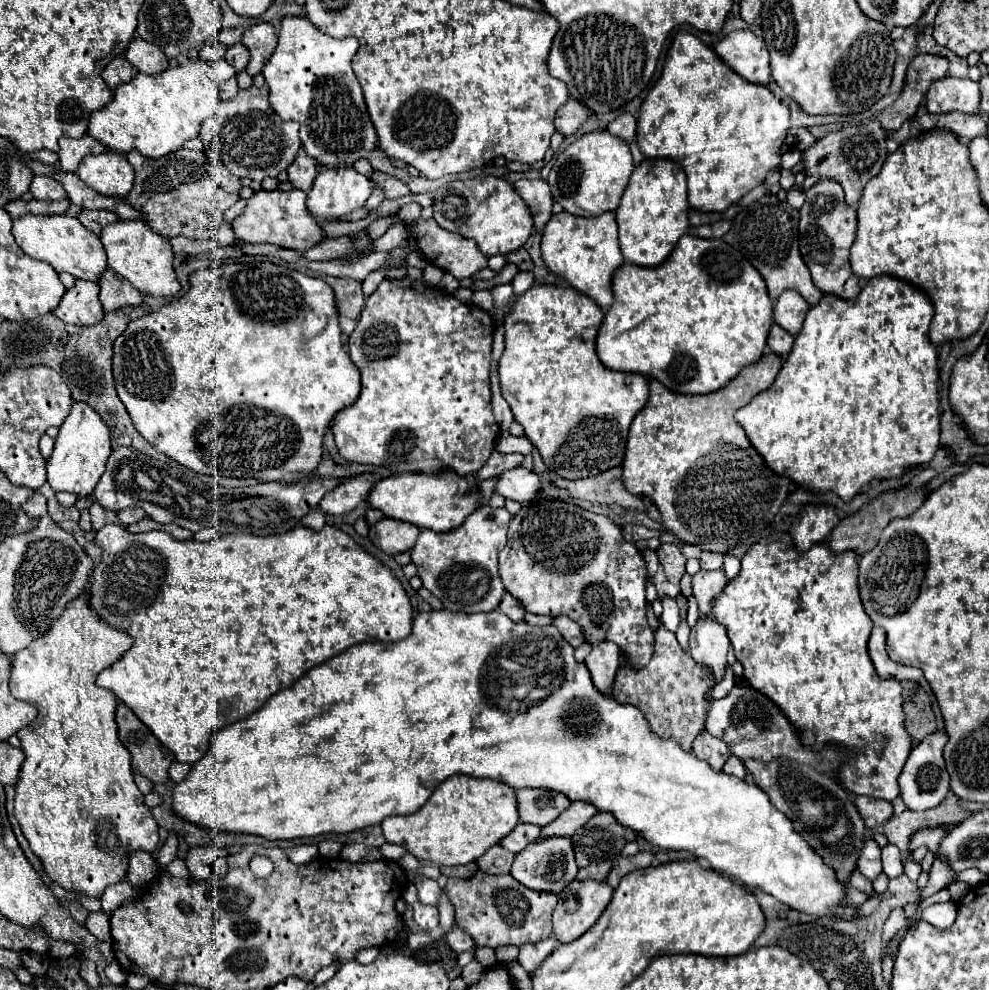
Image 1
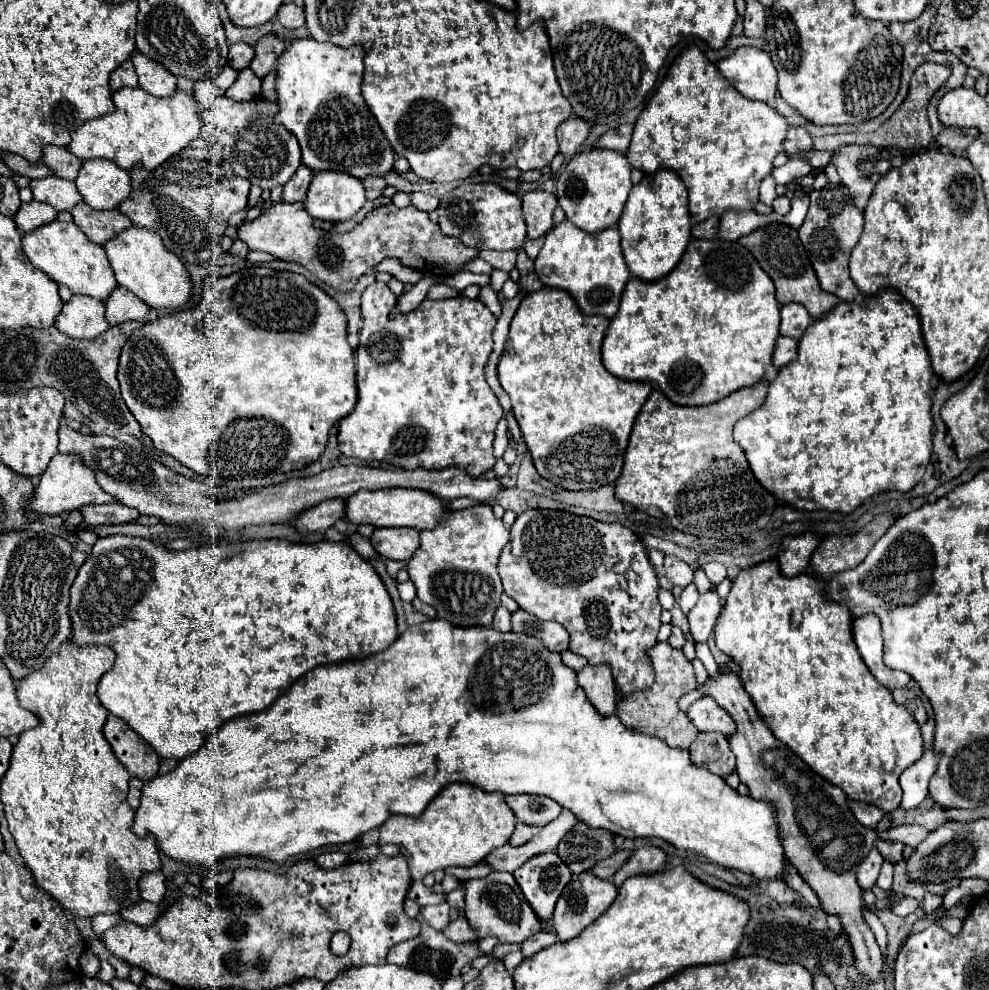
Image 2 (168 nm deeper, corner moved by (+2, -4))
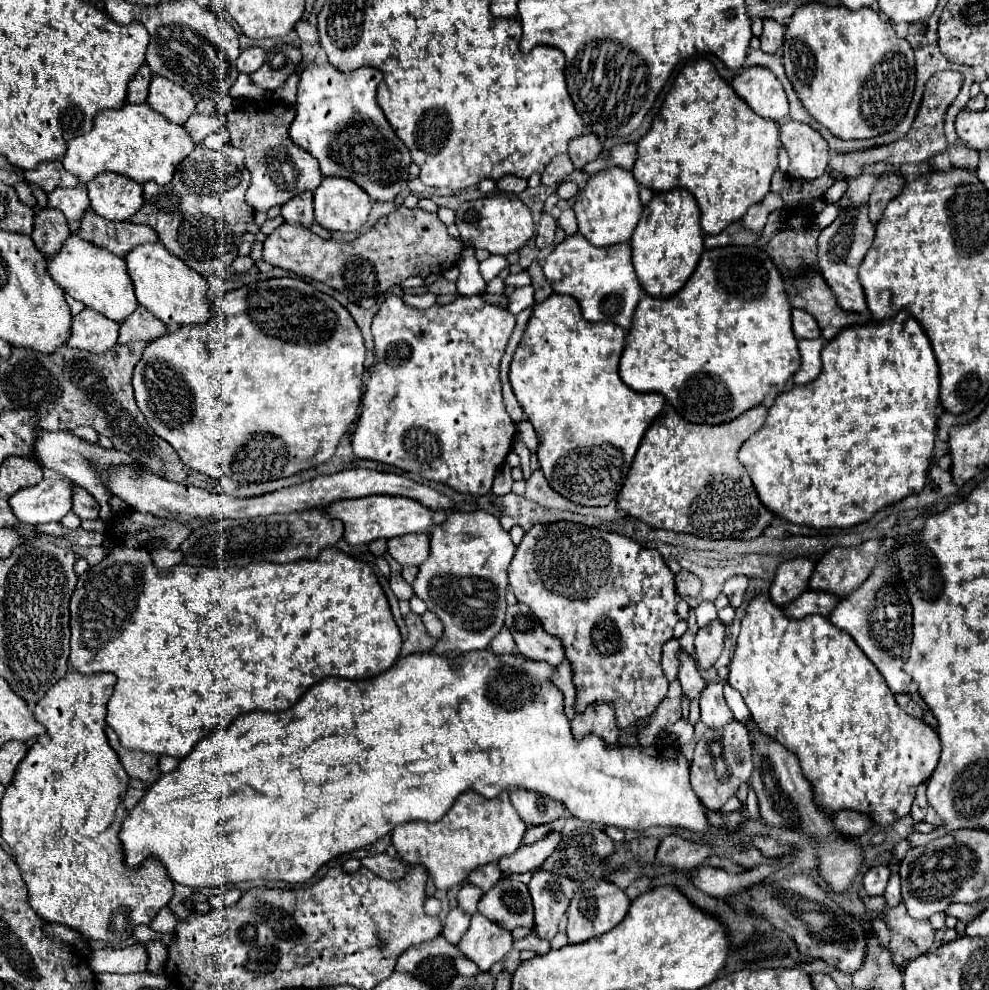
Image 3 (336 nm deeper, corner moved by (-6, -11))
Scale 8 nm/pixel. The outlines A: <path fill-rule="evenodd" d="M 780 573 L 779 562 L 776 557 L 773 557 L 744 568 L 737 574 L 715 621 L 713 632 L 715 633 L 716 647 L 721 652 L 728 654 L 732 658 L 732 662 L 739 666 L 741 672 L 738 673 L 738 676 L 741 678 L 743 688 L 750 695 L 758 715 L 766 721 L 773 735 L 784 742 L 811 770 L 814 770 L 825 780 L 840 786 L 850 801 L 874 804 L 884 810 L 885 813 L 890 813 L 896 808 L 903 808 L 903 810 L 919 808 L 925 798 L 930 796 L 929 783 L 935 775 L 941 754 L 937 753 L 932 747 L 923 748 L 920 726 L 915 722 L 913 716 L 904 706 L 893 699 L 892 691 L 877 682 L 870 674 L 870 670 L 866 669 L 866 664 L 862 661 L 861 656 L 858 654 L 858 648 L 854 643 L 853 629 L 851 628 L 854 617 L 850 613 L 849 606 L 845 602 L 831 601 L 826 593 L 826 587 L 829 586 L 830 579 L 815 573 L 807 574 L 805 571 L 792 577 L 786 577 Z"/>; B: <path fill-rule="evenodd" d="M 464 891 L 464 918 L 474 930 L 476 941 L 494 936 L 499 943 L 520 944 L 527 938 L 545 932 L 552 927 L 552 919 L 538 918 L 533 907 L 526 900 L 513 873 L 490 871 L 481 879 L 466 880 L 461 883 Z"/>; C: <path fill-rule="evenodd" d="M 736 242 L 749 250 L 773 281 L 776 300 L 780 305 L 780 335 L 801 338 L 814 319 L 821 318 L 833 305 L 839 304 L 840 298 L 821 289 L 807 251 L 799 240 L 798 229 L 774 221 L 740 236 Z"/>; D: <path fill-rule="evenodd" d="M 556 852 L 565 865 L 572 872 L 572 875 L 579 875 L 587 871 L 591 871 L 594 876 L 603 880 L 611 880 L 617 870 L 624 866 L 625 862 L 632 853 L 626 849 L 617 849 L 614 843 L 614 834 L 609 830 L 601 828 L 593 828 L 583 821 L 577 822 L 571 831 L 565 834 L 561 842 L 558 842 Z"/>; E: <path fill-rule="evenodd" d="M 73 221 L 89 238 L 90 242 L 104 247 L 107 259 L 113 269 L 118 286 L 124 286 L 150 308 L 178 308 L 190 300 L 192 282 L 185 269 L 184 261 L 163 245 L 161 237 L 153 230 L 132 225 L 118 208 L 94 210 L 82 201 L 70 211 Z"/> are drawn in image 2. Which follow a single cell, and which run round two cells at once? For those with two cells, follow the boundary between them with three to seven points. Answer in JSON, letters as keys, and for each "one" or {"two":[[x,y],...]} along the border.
{"A":{"two":[[924,749],[921,755],[898,778],[901,791],[900,807]]},"B":"one","C":{"two":[[780,306],[789,302],[800,303],[814,318]]},"D":{"two":[[617,850],[598,861],[589,870]]},"E":{"two":[[132,225],[112,237],[104,246]]}}

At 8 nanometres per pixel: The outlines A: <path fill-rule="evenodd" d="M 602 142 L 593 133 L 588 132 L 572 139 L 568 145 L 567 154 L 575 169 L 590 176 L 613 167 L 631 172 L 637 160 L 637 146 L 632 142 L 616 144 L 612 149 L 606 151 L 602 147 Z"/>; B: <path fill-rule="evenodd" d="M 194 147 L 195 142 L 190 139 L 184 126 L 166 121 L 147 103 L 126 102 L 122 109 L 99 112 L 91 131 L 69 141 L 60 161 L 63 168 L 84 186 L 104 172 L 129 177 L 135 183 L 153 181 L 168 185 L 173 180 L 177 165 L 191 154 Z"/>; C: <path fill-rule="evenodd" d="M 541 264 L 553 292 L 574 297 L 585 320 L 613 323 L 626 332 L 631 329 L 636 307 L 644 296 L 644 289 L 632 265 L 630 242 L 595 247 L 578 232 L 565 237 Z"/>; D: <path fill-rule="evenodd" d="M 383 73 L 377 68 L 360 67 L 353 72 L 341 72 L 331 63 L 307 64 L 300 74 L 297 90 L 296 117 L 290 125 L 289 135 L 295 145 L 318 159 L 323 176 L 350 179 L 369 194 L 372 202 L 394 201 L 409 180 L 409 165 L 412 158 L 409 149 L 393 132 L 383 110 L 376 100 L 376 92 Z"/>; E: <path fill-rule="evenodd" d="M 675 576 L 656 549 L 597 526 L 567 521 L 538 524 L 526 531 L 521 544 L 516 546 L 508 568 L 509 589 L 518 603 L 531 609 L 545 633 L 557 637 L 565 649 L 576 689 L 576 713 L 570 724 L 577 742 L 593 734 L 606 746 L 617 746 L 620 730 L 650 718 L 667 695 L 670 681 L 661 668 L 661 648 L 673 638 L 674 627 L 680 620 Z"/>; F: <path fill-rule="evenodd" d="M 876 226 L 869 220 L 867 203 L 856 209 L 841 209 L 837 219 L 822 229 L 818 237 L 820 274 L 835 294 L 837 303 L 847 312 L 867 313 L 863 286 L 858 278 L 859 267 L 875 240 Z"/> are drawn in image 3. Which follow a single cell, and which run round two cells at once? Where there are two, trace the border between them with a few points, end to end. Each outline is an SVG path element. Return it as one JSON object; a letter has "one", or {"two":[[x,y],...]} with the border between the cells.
{"A":{"two":[[604,150],[591,161],[579,169]]},"B":"one","C":"one","D":"one","E":{"two":[[576,712],[582,711],[596,702],[607,702],[613,708],[614,720],[619,730]]},"F":"one"}

